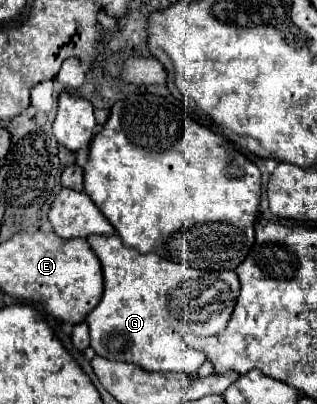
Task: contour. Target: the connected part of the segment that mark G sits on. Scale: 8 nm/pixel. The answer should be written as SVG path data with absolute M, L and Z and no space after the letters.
M90 235L88 245L102 263L104 295L86 315L90 347L112 361L138 365L148 373L196 373L206 355L186 343L186 335L218 335L224 331L240 281L234 271L200 271L172 263L156 253L138 253L124 247L118 235Z

